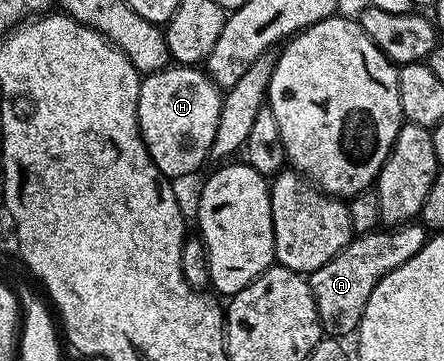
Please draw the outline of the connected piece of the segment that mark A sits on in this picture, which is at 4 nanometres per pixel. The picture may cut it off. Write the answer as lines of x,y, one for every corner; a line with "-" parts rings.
406,224
391,230
394,231
384,236
369,235
366,240
368,249
364,246
354,247
354,244
343,247
328,264
308,276
310,288
318,301
319,317
327,331
340,336
355,329
356,332
362,322
360,318
368,302
367,298
379,278
414,257
428,237
426,227
421,224

